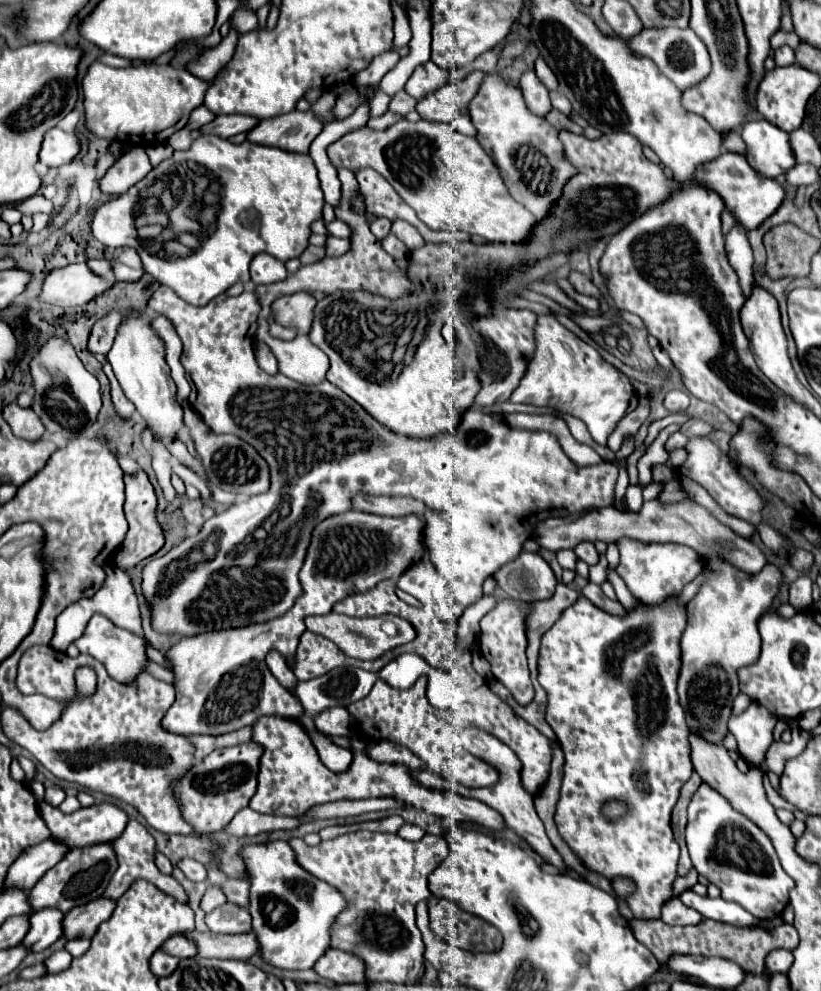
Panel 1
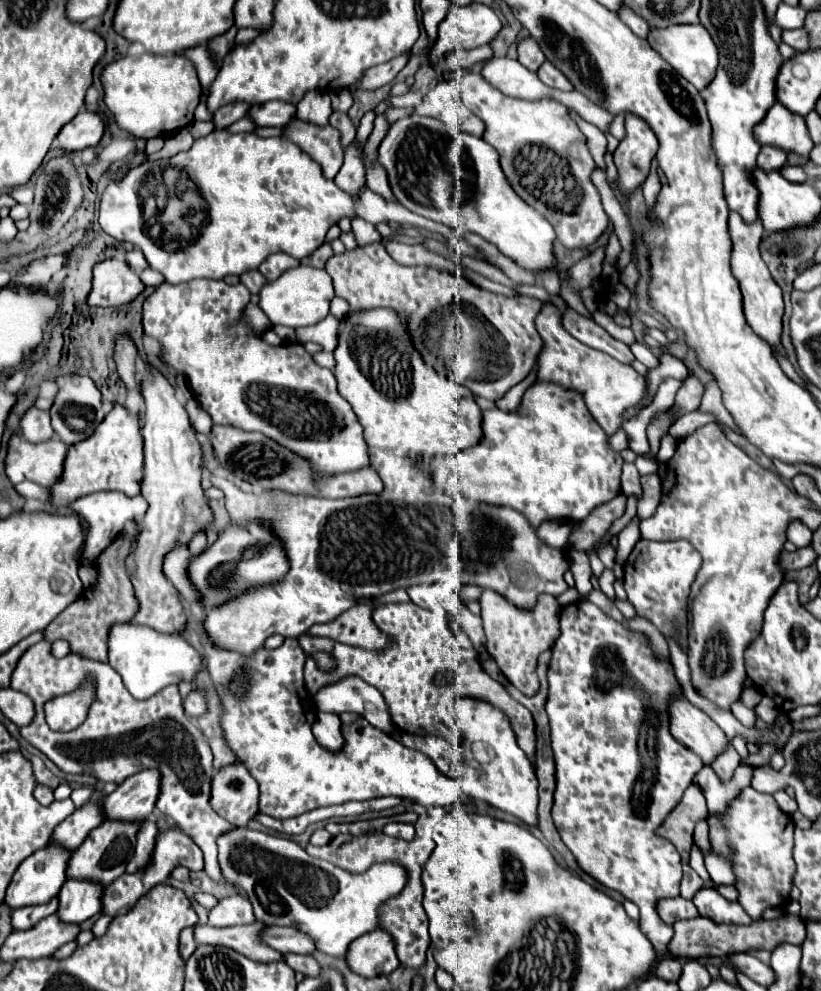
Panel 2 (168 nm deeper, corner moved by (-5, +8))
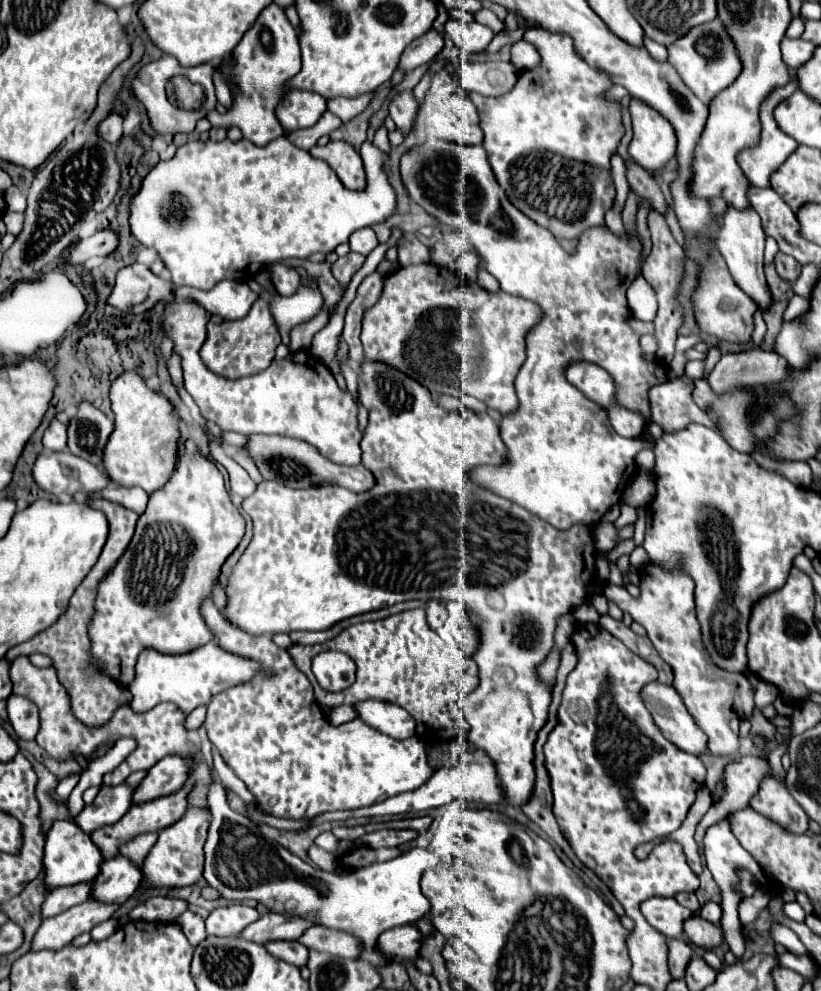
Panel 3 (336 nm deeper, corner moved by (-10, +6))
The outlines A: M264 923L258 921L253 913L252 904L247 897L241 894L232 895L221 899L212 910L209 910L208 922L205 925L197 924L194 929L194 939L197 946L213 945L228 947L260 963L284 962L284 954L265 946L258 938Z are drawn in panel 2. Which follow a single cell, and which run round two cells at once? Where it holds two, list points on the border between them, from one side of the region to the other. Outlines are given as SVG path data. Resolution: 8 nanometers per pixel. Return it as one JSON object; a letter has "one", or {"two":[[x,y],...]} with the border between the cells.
{"A":{"two":[[257,920],[249,924],[222,927],[207,924]]}}

